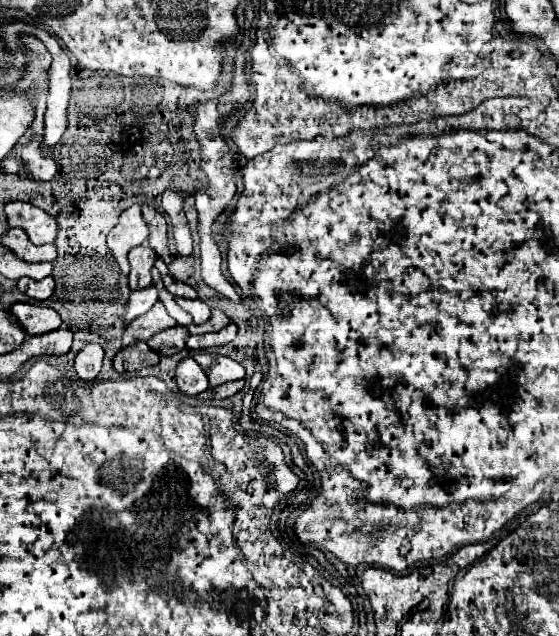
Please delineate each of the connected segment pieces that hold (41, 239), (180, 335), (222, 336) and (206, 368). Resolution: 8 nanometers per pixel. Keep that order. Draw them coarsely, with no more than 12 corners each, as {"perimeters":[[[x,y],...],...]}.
{"perimeters":[[[27,202],[5,204],[7,224],[51,244],[53,216]],[[185,326],[155,334],[147,344],[161,356],[181,352],[189,338]],[[231,322],[219,332],[205,334],[205,346],[223,346],[237,336]],[[195,354],[213,388],[245,378],[245,368],[221,354]]]}

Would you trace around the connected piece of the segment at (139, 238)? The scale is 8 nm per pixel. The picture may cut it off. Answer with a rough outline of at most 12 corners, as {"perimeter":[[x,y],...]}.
{"perimeter":[[141,206],[121,214],[107,246],[123,274],[129,250],[149,238]]}

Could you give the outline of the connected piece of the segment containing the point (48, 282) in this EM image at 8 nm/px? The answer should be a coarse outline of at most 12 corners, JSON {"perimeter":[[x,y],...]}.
{"perimeter":[[17,280],[19,292],[35,300],[47,300],[55,282],[43,280]]}

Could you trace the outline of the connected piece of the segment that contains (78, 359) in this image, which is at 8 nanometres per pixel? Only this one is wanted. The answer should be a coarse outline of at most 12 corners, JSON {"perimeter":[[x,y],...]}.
{"perimeter":[[87,344],[75,356],[81,380],[95,380],[103,364],[103,348]]}

